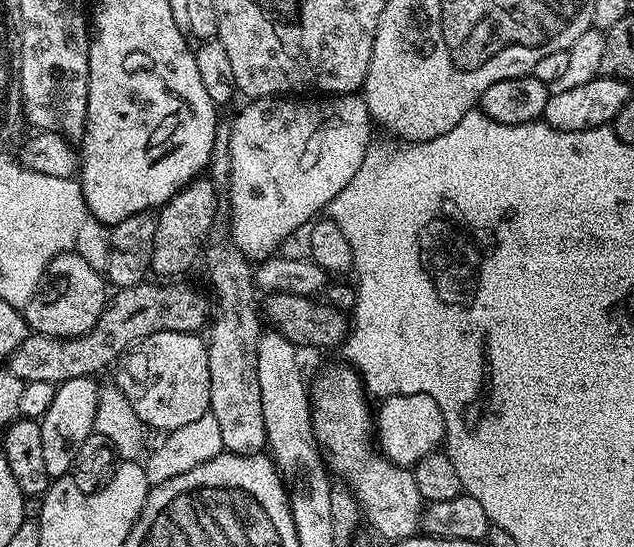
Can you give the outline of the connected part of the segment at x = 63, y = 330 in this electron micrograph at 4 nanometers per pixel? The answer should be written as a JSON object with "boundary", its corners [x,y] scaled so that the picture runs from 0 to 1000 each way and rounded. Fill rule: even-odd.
{"boundary":[[[95,464],[76,484],[73,521],[58,530],[43,559],[36,561],[35,572],[44,587],[46,605],[87,618],[121,618],[142,607],[164,569],[164,523],[167,516],[159,495],[142,490],[126,464]]]}

